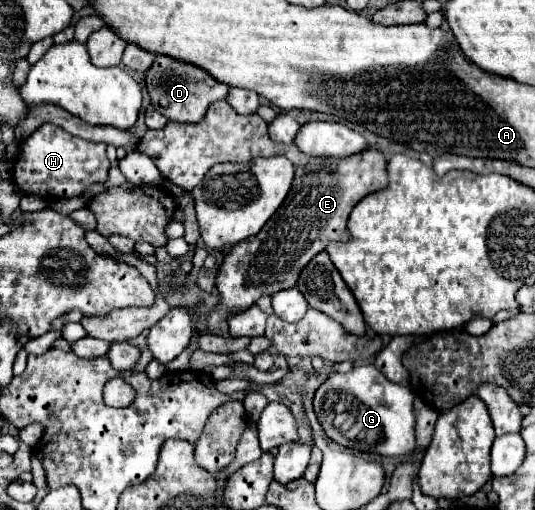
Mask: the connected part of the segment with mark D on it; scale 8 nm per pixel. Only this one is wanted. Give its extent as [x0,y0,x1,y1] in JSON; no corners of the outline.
[147,56,229,124]

